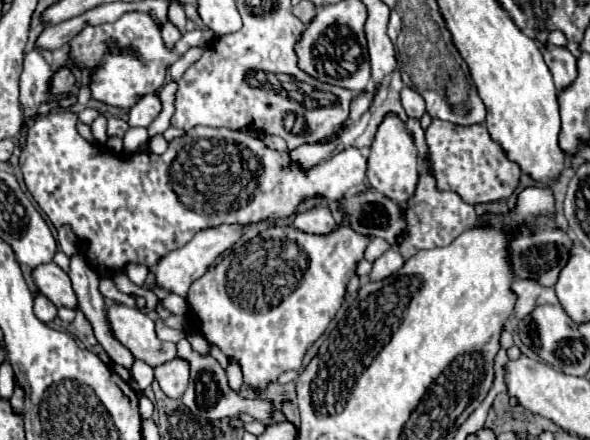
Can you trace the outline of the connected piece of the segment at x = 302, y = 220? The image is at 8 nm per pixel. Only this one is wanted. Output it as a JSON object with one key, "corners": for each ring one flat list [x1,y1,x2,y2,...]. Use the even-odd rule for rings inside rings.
{"corners":[[319,207,319,209,311,209,309,213,295,215,293,225,299,231,311,233,311,235,329,235,331,231,337,229,335,219,333,219,333,215,331,215,331,211,327,207]]}

